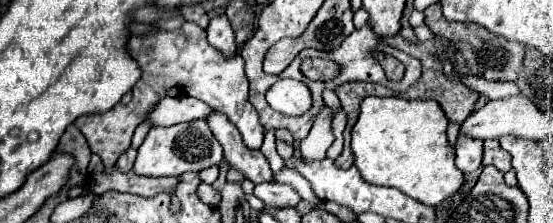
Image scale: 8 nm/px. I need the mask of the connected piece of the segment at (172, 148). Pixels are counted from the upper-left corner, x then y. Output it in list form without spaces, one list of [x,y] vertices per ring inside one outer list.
[[[205,120],[175,124],[167,128],[153,126],[137,150],[133,170],[139,176],[179,176],[183,172],[199,172],[203,168],[209,168],[215,164],[215,158],[223,158],[223,148],[215,140]]]

